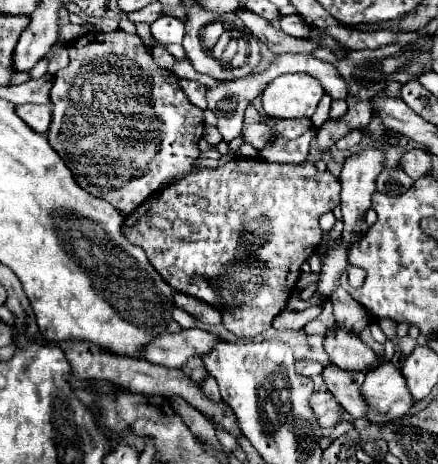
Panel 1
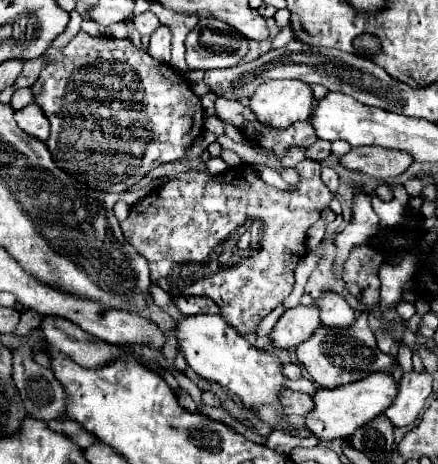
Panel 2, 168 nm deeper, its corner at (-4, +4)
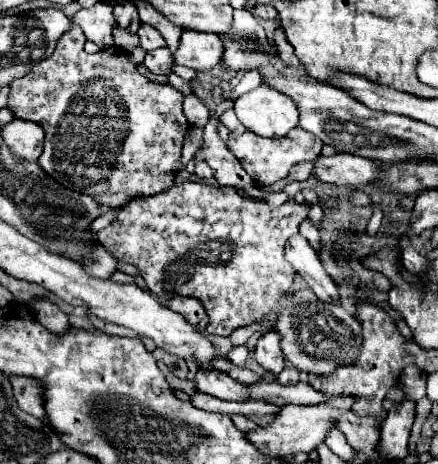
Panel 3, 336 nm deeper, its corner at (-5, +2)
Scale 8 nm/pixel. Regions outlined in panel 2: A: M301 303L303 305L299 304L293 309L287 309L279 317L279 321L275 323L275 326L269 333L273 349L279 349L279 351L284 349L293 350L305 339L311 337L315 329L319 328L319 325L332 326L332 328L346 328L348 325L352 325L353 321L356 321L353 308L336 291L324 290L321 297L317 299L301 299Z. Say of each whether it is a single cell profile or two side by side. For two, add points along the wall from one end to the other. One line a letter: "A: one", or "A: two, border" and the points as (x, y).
A: two, border (303, 305), (313, 305), (318, 310), (318, 317), (322, 323)

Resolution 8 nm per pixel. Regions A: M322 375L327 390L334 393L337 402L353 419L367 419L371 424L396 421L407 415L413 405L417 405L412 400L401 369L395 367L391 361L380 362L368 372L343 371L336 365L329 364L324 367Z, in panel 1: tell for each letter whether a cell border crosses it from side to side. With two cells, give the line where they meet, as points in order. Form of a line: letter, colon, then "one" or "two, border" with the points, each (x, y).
A: two, border (366, 372), (359, 391), (367, 404), (367, 418)

